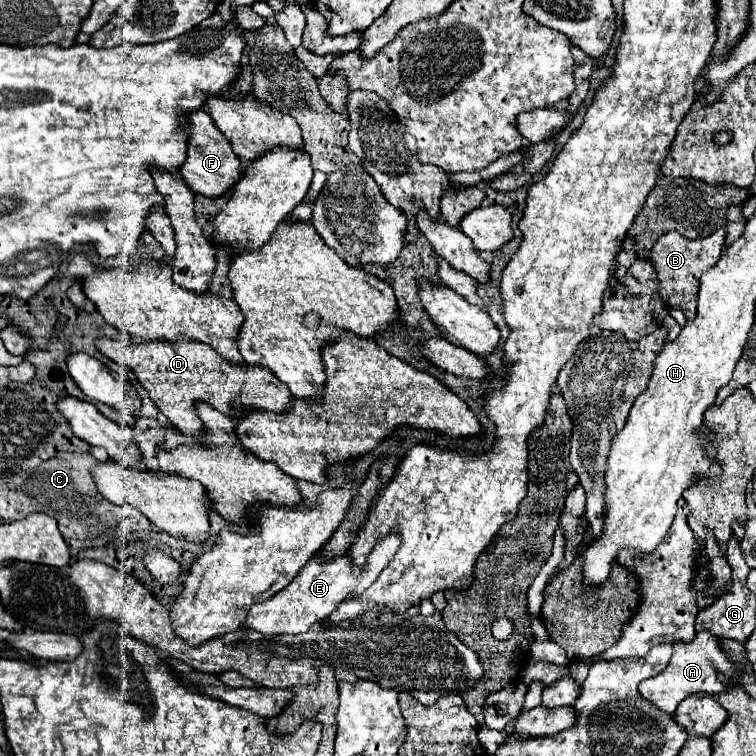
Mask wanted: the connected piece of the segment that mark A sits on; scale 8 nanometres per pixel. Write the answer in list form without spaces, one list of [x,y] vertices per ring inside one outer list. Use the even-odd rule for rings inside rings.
[[[703,629],[689,643],[677,641],[669,665],[657,677],[645,679],[639,685],[639,693],[647,701],[657,705],[661,711],[675,713],[677,705],[691,693],[711,693],[713,691],[713,695],[717,695],[729,687],[739,687],[741,685],[741,673],[743,671],[737,669],[737,665],[731,661],[729,651],[721,645],[721,639],[717,635],[713,635],[711,631]],[[719,673],[723,673],[727,677],[727,683],[719,679]]]

